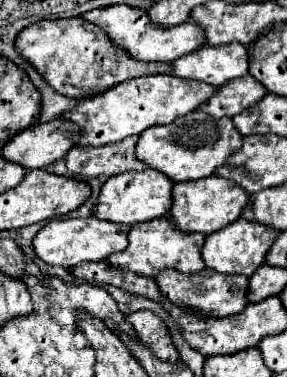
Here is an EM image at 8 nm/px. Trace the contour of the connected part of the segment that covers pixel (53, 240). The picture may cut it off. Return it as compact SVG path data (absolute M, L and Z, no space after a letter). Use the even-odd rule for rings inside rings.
M94 216L88 218L64 218L64 220L50 220L36 236L34 236L34 252L36 256L50 264L50 266L64 266L72 268L84 260L88 262L100 262L106 260L110 254L120 252L128 246L128 230L130 226L126 224L116 224L116 222L102 222Z

